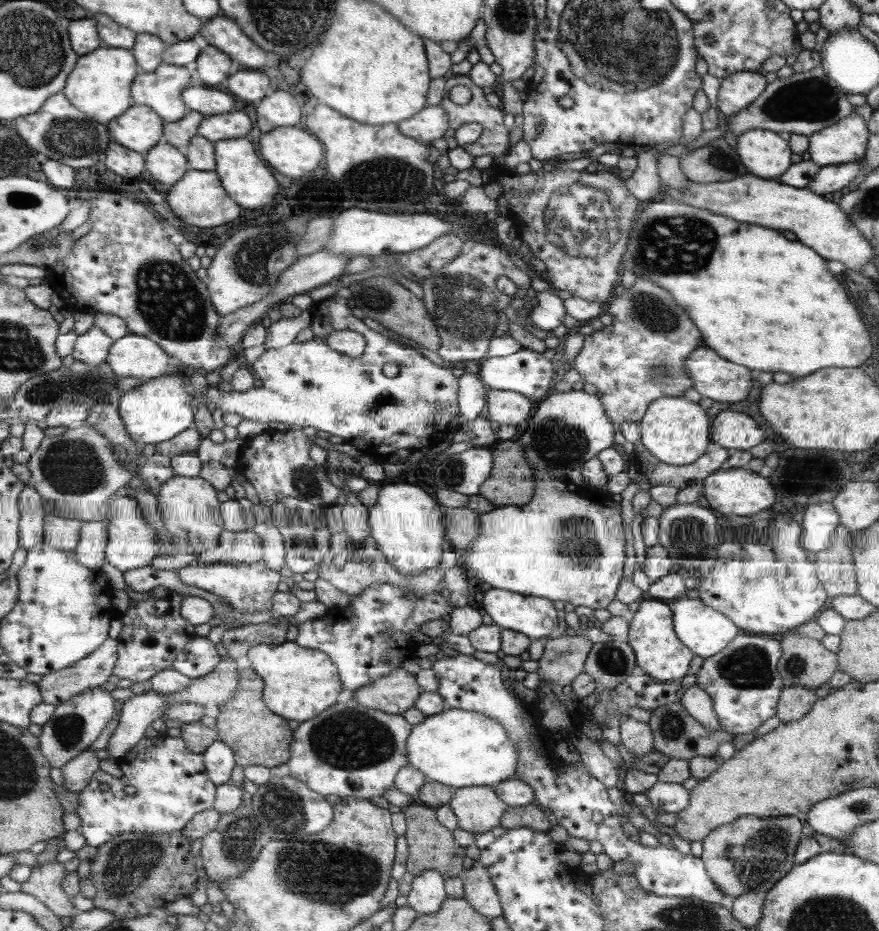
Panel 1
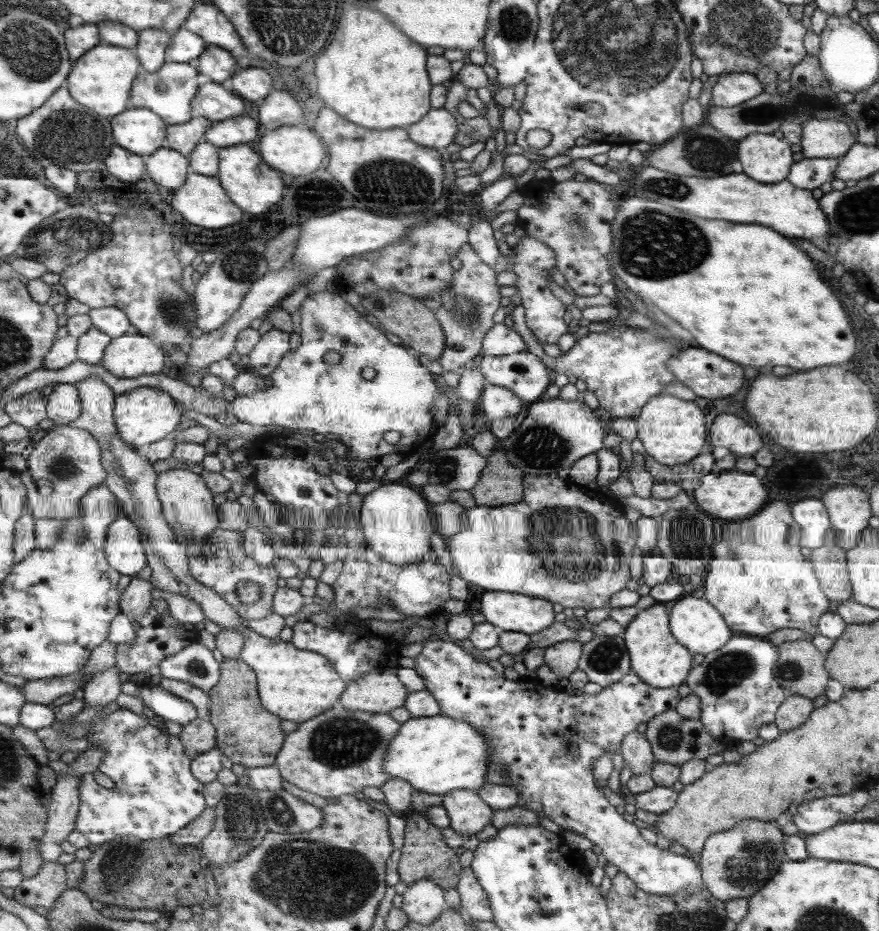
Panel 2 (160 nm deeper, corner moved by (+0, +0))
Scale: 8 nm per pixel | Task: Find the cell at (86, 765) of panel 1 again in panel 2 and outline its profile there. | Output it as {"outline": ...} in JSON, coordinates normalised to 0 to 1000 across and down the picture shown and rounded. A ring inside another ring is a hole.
{"outline":[[[80,829],[67,834],[59,849],[59,859],[55,866],[56,881],[52,883],[53,896],[49,897],[42,909],[51,927],[67,924],[73,915],[69,907],[86,892],[92,864],[92,838],[92,834]]]}

